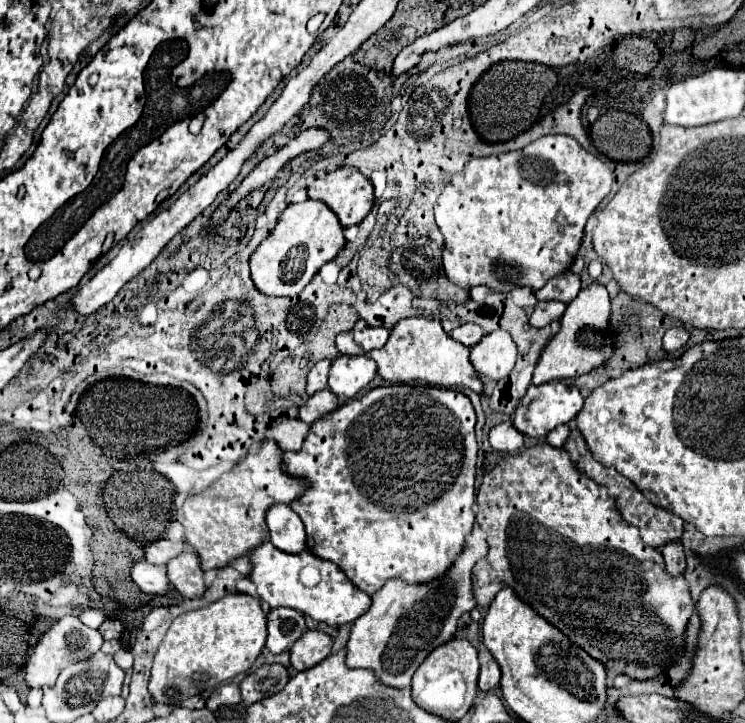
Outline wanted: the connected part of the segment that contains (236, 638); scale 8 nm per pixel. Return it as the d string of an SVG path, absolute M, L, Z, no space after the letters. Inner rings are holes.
M229 594L221 600L177 616L155 652L149 694L157 704L175 704L219 686L251 668L267 640L265 612L259 598Z

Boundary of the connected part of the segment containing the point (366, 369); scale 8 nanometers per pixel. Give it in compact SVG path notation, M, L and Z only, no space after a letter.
M339 354L329 368L329 390L337 396L355 398L361 390L369 386L375 374L377 364L369 356Z

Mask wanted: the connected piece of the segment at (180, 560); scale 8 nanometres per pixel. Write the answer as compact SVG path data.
M183 550L179 556L167 562L167 580L185 598L201 596L207 588L203 582L203 570L199 566L199 558L189 550Z

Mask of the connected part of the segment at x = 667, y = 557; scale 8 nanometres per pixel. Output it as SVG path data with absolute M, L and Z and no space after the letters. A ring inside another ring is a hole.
M673 542L667 544L663 550L663 560L665 560L665 568L669 576L681 576L685 572L685 554L683 554L683 546L681 542Z

